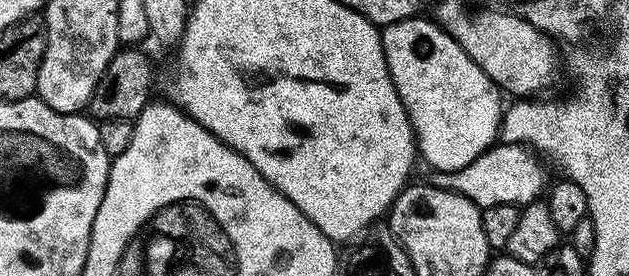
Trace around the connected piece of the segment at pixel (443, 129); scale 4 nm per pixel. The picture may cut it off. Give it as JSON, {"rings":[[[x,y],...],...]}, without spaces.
{"rings":[[[412,16],[405,19],[399,19],[398,22],[391,23],[389,26],[381,30],[381,43],[383,44],[383,52],[387,60],[387,68],[391,80],[395,84],[395,92],[399,92],[399,100],[403,104],[403,108],[407,112],[409,122],[413,125],[413,137],[417,140],[417,154],[425,157],[425,162],[429,166],[434,166],[437,172],[448,172],[450,170],[458,170],[459,168],[467,168],[467,164],[471,164],[471,160],[475,160],[483,151],[489,149],[498,141],[499,131],[503,121],[503,105],[501,106],[502,91],[498,90],[497,85],[487,76],[487,72],[483,72],[483,68],[479,68],[479,64],[475,64],[475,60],[471,60],[471,56],[467,56],[467,52],[463,52],[453,37],[445,31],[444,28],[437,25],[436,21],[420,16]]]}

